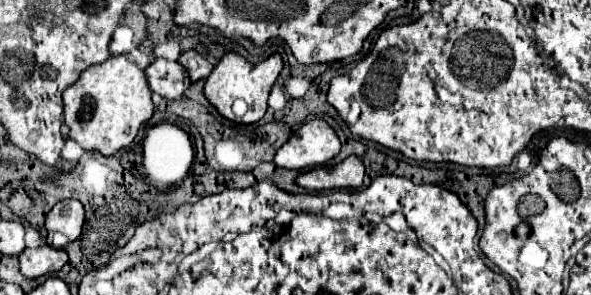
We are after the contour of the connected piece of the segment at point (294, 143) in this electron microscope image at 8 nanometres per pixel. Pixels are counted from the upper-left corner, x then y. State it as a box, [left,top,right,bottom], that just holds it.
[275,118,341,168]

